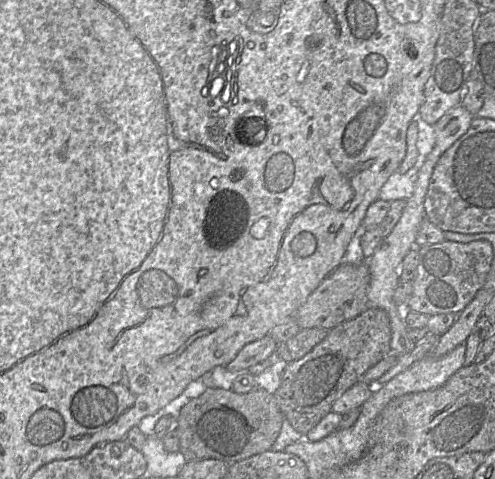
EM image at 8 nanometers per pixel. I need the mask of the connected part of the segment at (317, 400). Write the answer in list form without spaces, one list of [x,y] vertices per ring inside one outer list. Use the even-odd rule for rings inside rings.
[[[368,308],[357,317],[329,330],[327,336],[304,357],[289,362],[281,385],[274,393],[278,406],[292,427],[306,435],[330,411],[334,402],[360,382],[368,369],[391,353],[391,323],[379,308]]]

